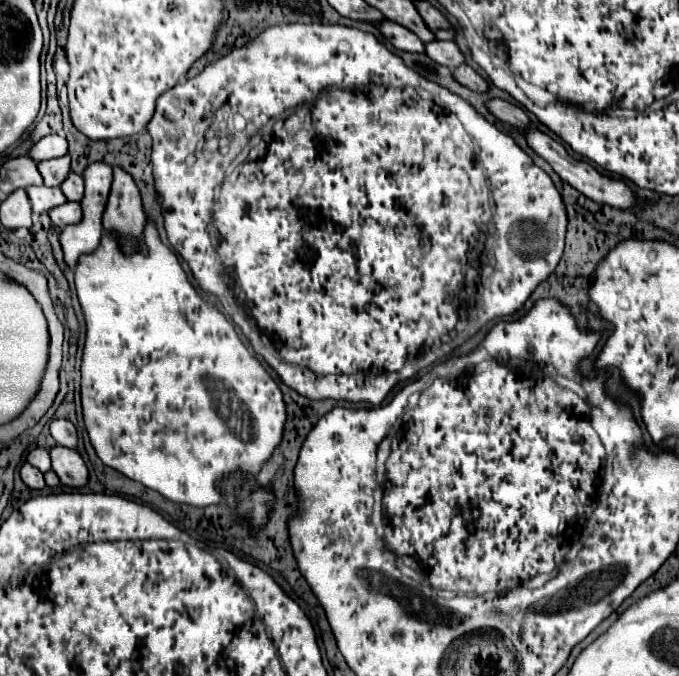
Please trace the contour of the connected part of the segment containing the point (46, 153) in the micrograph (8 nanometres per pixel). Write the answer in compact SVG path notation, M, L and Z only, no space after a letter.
M46 135L30 149L30 157L38 161L46 161L52 157L62 157L68 153L68 141L60 135Z

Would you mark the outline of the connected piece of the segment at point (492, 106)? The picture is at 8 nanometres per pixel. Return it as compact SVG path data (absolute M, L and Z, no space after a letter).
M490 99L488 109L504 123L510 123L518 129L528 129L530 127L530 117L518 105L512 105L512 103L502 101L502 99Z

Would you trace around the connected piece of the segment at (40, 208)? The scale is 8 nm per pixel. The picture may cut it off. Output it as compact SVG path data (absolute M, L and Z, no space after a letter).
M28 187L26 189L30 203L32 203L32 211L34 213L46 213L58 205L64 205L68 199L64 197L64 193L60 191L60 187Z

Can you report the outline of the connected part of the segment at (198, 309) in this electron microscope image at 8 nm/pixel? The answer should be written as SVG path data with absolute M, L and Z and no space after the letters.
M148 221L148 227L144 229L144 233L146 233L144 237L148 239L148 255L120 255L120 251L116 251L116 243L112 243L112 235L104 235L100 247L94 253L82 255L74 269L76 293L78 293L84 319L86 319L86 345L84 345L84 357L82 357L82 411L84 411L86 431L90 435L90 443L94 445L104 465L124 473L126 477L146 485L148 489L154 489L176 503L188 503L194 507L222 503L224 495L218 491L216 481L222 475L228 475L236 469L244 471L248 477L254 479L260 473L262 465L270 459L272 451L282 441L282 431L286 421L282 393L278 385L274 383L274 379L258 363L258 359L248 353L246 345L236 335L234 325L226 321L226 317L216 307L212 307L206 299L202 299L196 293L192 283L186 279L186 273L180 267L178 257L166 245L162 245L152 221Z

